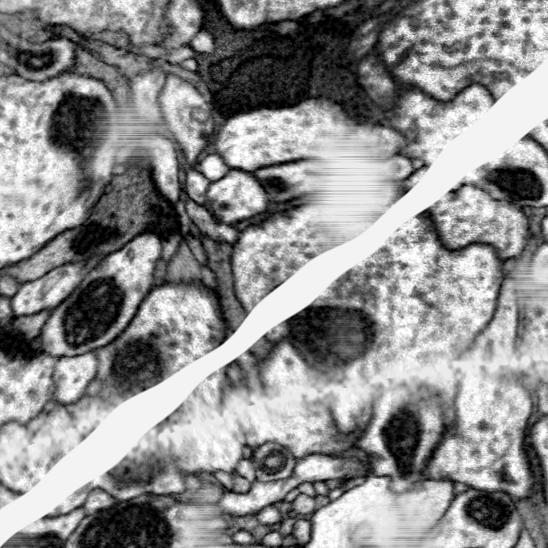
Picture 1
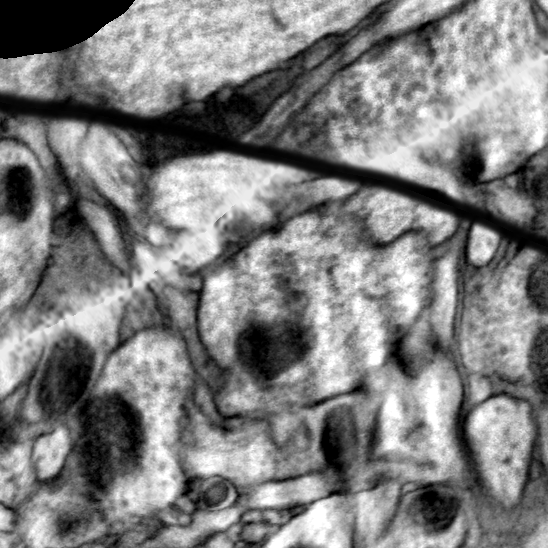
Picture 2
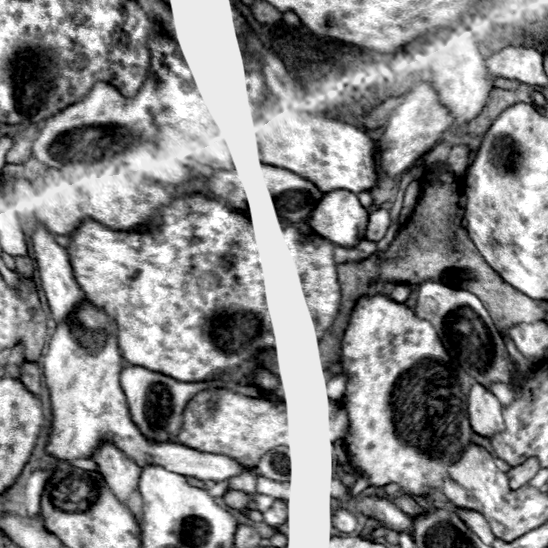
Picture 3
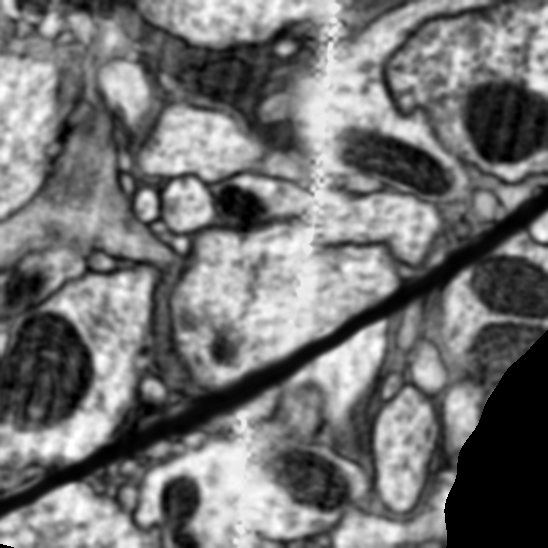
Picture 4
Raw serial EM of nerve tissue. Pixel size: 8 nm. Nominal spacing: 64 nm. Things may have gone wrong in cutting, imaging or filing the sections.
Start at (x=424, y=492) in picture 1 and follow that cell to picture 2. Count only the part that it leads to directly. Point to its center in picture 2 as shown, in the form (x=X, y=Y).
(x=374, y=510)

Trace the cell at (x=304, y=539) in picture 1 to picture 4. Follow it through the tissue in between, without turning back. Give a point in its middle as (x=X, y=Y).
(x=127, y=497)

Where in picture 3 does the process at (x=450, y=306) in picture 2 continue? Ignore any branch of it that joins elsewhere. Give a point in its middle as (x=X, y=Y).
(x=56, y=280)

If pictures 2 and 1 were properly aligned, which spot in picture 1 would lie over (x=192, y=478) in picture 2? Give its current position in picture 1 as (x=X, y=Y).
(x=253, y=443)

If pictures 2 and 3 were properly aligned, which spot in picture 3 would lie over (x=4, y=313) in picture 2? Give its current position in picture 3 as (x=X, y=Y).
(x=513, y=272)

